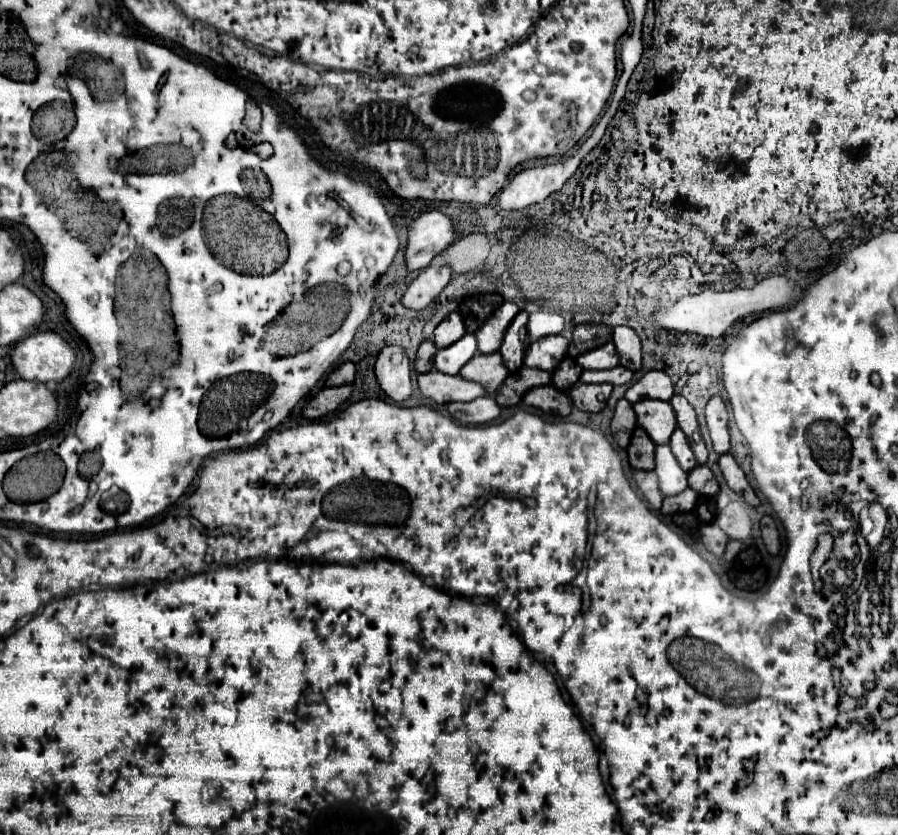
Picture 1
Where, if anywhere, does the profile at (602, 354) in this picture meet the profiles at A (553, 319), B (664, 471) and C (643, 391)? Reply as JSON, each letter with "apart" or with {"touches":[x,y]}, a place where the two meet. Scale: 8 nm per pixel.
{"A":"apart","B":"apart","C":"apart"}

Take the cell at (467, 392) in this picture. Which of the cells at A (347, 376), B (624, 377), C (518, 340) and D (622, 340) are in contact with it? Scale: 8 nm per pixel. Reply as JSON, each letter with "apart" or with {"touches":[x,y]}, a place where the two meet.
{"A":"apart","B":"apart","C":"apart","D":"apart"}

